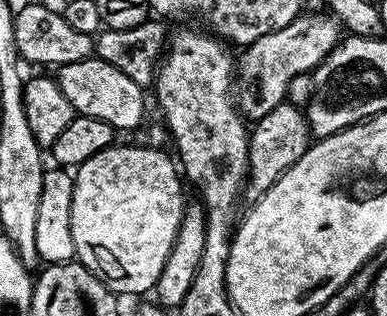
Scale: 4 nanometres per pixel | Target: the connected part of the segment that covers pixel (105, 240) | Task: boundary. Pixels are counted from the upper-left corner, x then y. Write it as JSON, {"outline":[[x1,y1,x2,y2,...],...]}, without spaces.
{"outline":[[114,145,95,153,73,175,71,197,71,241,75,241,75,259,96,279,118,296,152,292,163,273,163,265,173,248,179,225,185,216,187,198,181,192,182,176,172,158,153,147]]}

